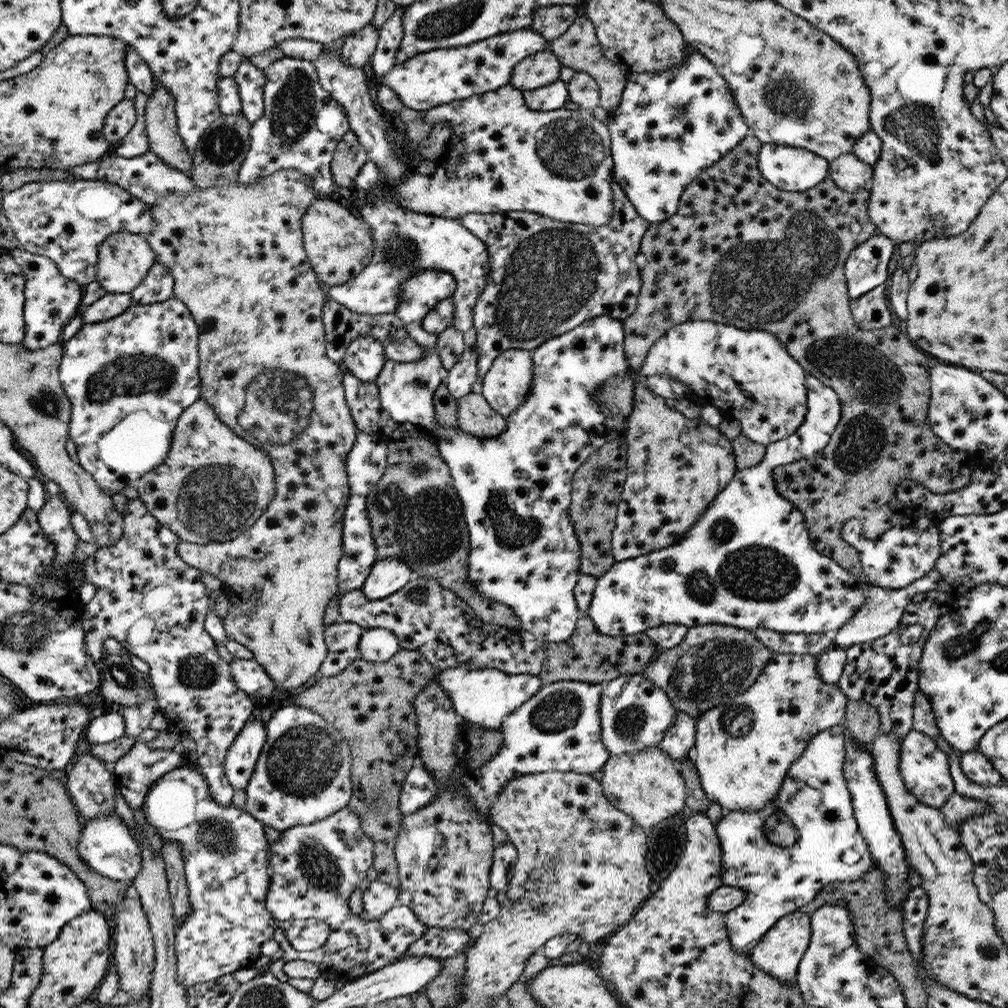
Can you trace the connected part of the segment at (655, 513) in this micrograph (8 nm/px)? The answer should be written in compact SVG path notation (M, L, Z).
M635 375L635 387L634 387L634 410L632 414L626 418L624 439L627 442L627 478L625 485L623 486L621 497L617 506L617 517L615 520L615 529L612 533L612 554L615 556L615 560L620 562L642 556L644 554L650 554L655 550L662 550L662 548L668 548L674 542L678 542L682 538L682 534L686 534L690 528L696 524L697 518L700 518L706 509L710 506L711 502L722 492L724 488L728 486L728 483L735 479L735 473L737 470L737 464L735 461L734 449L731 440L722 435L718 430L718 427L708 425L702 417L696 417L694 419L686 418L684 414L676 412L674 408L670 408L668 404L672 404L673 401L660 398L660 396L654 396L655 394L646 386L646 376Z

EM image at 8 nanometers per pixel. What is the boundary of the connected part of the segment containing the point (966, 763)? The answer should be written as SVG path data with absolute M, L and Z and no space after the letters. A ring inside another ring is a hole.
M978 750L963 753L960 766L968 780L980 786L996 786L1002 783L1002 775Z

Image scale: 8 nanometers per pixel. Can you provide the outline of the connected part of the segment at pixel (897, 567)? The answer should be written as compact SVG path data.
M905 514L892 528L889 528L884 534L872 541L867 540L863 535L862 523L856 517L851 517L841 528L841 535L845 541L848 541L848 544L851 544L859 552L862 574L870 583L882 588L896 590L912 584L935 568L941 555L941 528L939 523L918 514L914 516Z

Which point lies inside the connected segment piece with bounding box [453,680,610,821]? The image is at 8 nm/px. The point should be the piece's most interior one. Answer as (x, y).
(559, 729)

